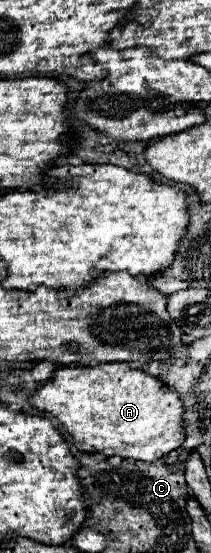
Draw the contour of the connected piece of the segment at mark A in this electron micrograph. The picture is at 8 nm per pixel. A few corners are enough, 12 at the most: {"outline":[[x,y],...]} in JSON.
{"outline":[[112,362],[60,366],[30,404],[80,452],[156,462],[180,396]]}

